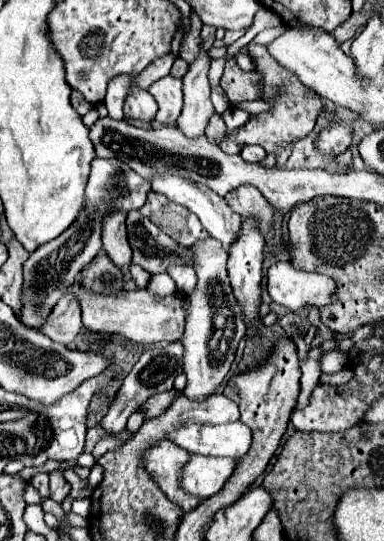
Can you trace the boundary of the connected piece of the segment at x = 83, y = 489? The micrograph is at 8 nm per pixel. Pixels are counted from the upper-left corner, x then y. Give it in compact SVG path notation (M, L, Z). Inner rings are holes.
M66 469L64 475L66 475L66 481L72 485L72 491L70 491L70 494L64 499L61 505L63 511L69 513L71 512L72 501L76 501L76 499L84 499L84 497L90 497L92 487L88 485L86 479L80 479L72 469Z

